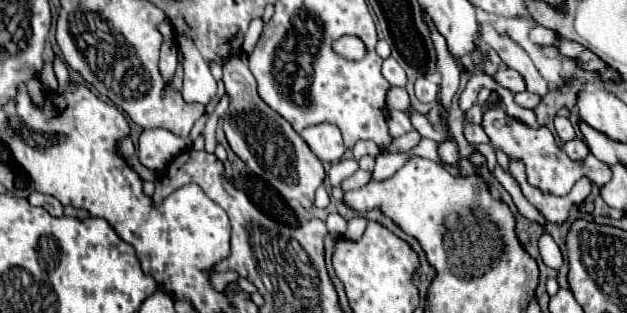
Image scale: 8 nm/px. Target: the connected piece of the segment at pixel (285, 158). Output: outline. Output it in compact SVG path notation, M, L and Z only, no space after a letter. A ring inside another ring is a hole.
M246 54L232 56L224 64L224 86L230 96L230 106L222 124L232 152L250 168L252 174L270 182L286 200L298 200L304 208L312 208L314 190L322 186L326 176L322 162L314 156L300 134L258 96Z

